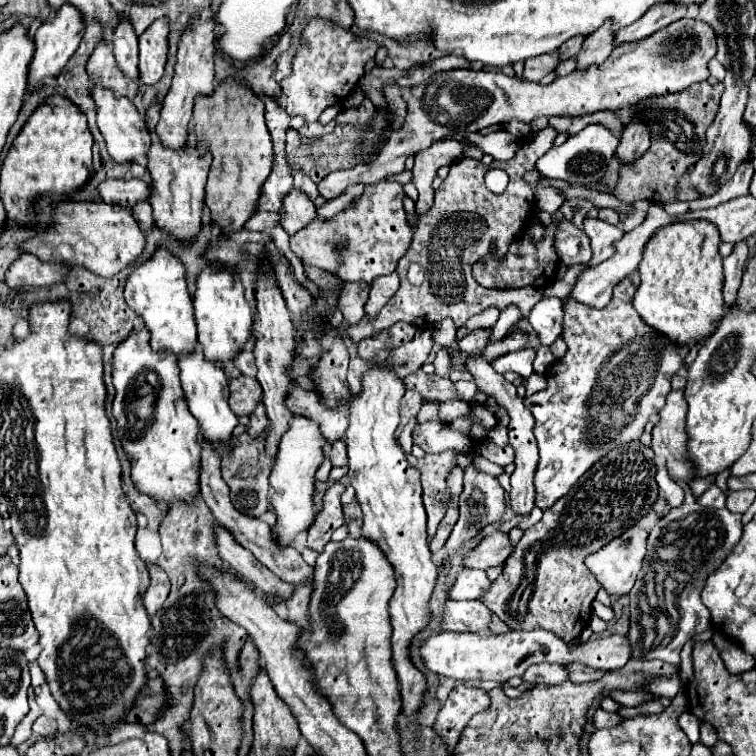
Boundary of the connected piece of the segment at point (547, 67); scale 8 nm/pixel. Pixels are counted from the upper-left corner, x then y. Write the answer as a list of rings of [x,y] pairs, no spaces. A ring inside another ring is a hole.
[[[558,50],[552,52],[552,54],[542,54],[542,56],[536,56],[536,58],[528,58],[522,78],[532,80],[532,82],[540,82],[548,72],[552,72],[558,66],[558,62],[560,62]]]

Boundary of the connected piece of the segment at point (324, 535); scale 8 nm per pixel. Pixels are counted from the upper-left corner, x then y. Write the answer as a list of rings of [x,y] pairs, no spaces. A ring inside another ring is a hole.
[[[342,480],[332,482],[328,486],[328,490],[324,494],[322,510],[316,514],[314,524],[308,528],[308,548],[320,552],[324,548],[324,544],[330,542],[332,532],[344,524],[342,504],[340,504],[340,496],[344,490],[346,490],[346,484]]]

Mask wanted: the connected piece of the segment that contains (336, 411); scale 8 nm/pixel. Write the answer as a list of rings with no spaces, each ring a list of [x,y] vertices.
[[[294,386],[288,394],[288,408],[294,412],[294,414],[300,414],[300,416],[306,416],[314,422],[318,422],[324,438],[328,442],[336,442],[336,440],[342,440],[348,426],[350,426],[350,406],[354,402],[356,394],[350,394],[348,398],[342,398],[336,402],[336,406],[328,406],[324,396],[318,392],[318,390],[306,390],[306,388],[300,388],[300,386]]]

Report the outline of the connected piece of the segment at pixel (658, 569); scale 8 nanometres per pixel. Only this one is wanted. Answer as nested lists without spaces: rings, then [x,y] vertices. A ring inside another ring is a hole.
[[[686,490],[684,504],[672,508],[666,516],[662,516],[648,536],[648,550],[638,572],[638,580],[630,590],[630,630],[628,640],[632,646],[632,656],[638,660],[664,660],[670,664],[680,662],[682,646],[700,632],[710,630],[710,610],[702,604],[700,592],[710,576],[724,562],[724,558],[734,550],[734,546],[742,538],[742,514],[734,514],[728,508],[716,510],[698,504],[692,490]]]

